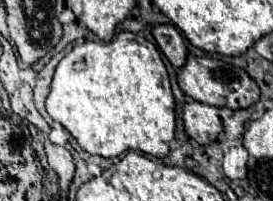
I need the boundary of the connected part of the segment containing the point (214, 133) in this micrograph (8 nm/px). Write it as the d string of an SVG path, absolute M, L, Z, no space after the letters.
M194 100L188 102L184 106L184 128L186 134L198 144L216 142L218 134L222 132L222 120L218 116L218 108Z

